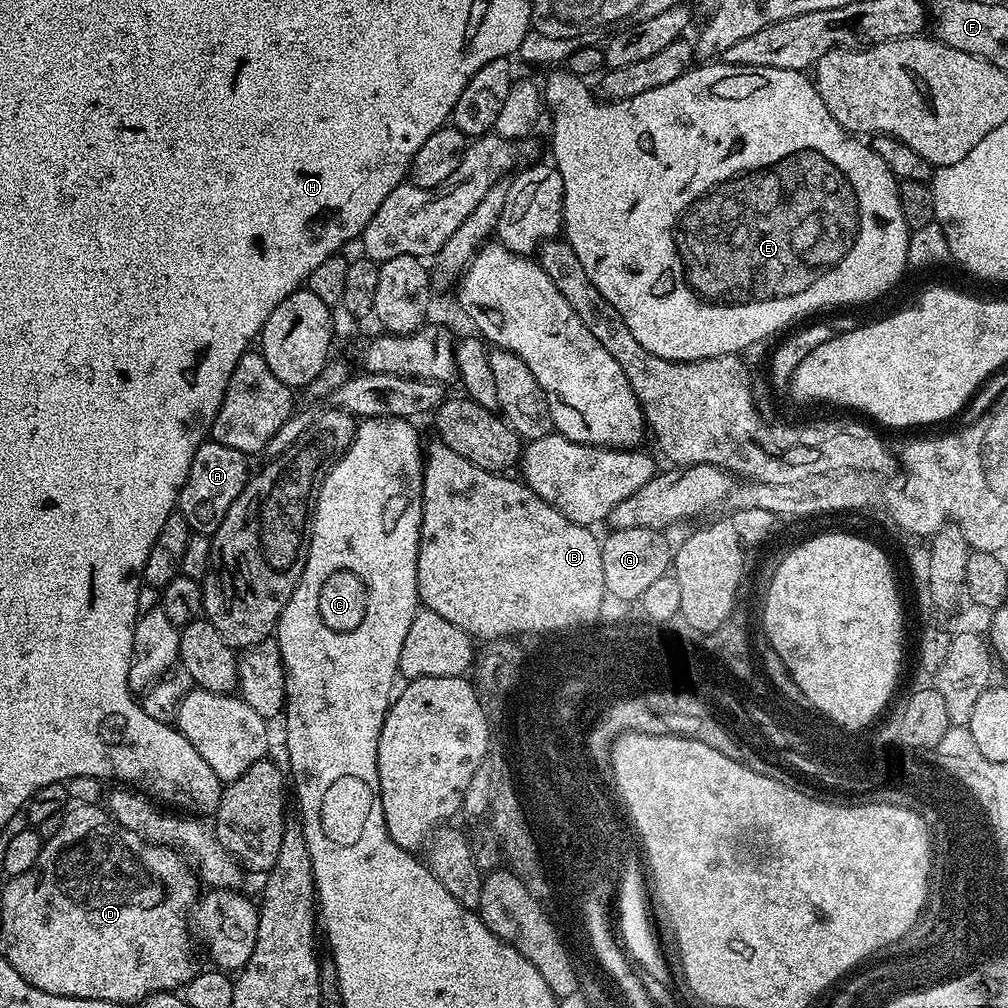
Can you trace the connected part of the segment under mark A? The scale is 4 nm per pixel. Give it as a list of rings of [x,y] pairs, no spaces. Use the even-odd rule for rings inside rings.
[[[211,438],[198,446],[198,454],[194,454],[194,462],[190,462],[190,474],[186,474],[186,482],[182,486],[178,501],[178,511],[182,518],[186,518],[193,533],[211,537],[212,533],[218,530],[218,526],[222,526],[226,510],[234,506],[238,494],[242,494],[242,490],[248,485],[248,460],[245,453],[230,446],[222,446]]]

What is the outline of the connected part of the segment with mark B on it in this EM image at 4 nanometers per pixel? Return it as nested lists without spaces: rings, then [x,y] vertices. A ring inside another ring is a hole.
[[[441,442],[427,445],[424,453],[424,477],[422,478],[422,522],[420,523],[420,545],[418,546],[418,562],[416,563],[416,585],[420,595],[420,604],[427,611],[442,614],[446,622],[454,622],[463,632],[473,638],[512,638],[515,632],[549,632],[555,634],[569,630],[580,630],[585,626],[597,623],[600,611],[604,608],[606,593],[602,578],[602,550],[601,541],[591,527],[570,522],[570,518],[563,516],[554,506],[542,502],[538,494],[529,490],[527,484],[519,479],[511,480],[511,475],[497,474],[480,469],[474,463],[462,458]]]

